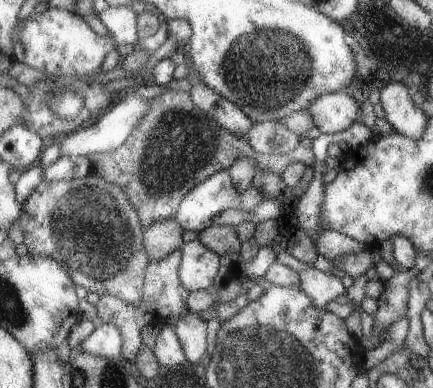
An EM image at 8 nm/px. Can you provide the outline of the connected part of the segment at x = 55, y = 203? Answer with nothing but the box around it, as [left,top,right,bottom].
[18,173,151,306]

